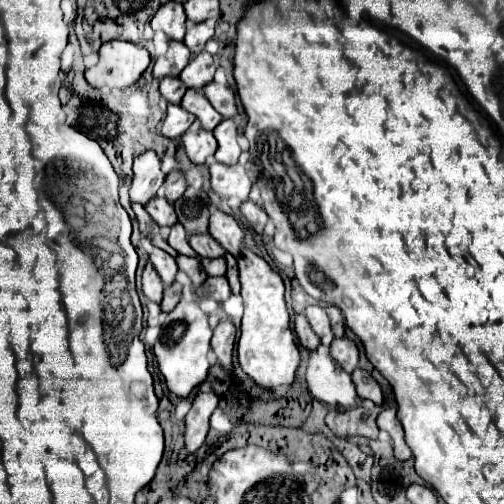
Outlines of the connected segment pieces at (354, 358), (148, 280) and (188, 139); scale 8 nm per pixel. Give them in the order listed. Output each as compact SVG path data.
M335 338L329 350L331 350L333 360L339 362L345 372L351 374L357 368L359 350L357 350L357 346L355 346L353 340L349 340L349 338Z
M147 264L143 270L143 294L153 300L153 302L161 302L163 296L163 280L159 278L157 270L153 268L153 264Z
M197 120L189 126L189 130L183 134L183 146L187 150L187 156L195 162L195 164L205 164L209 156L215 154L217 150L217 140L213 136L213 132L205 130Z

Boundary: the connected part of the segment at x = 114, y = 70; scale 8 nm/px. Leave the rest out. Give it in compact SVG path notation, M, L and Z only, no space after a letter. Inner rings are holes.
M127 40L105 42L99 50L99 68L107 74L109 82L119 88L133 86L149 62L149 52Z

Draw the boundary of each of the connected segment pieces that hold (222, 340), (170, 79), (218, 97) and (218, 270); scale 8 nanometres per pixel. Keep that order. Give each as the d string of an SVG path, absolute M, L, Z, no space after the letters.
M223 320L217 324L217 328L213 330L213 340L211 340L211 348L215 352L215 356L219 358L219 362L231 372L231 356L233 356L233 346L235 346L235 326L231 320Z
M167 76L167 78L163 78L161 80L161 86L159 86L159 90L161 90L161 96L163 98L167 98L169 102L181 102L181 98L183 98L183 94L185 94L185 90L187 90L187 86L183 84L183 80L181 78L177 78L177 76Z
M209 82L207 86L203 86L203 94L207 96L207 100L211 102L211 106L223 116L223 118L231 118L237 114L237 104L235 104L235 94L229 86L217 84L217 82Z
M201 258L201 264L205 266L209 276L223 276L227 270L225 258Z

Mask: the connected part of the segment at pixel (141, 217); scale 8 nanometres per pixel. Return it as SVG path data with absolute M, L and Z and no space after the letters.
M133 204L133 212L135 212L135 218L137 218L137 222L139 222L139 230L141 230L155 246L159 246L161 250L169 252L171 256L177 256L177 254L173 254L173 248L167 244L167 240L161 238L159 230L157 230L157 224L155 224L155 220L147 214L147 210L145 210L141 204Z

